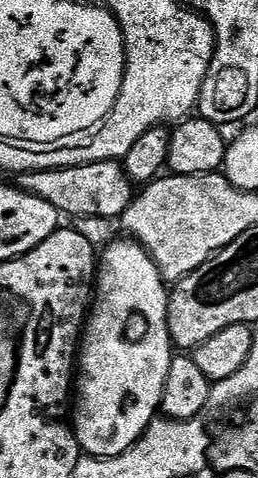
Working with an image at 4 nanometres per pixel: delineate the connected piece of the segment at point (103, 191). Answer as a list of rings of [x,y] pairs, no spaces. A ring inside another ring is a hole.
[[[100,161],[99,163],[81,163],[75,167],[29,171],[17,176],[16,185],[21,191],[48,201],[63,216],[71,215],[74,219],[114,219],[117,220],[126,212],[128,205],[136,194],[135,184],[128,177],[125,166],[118,161]]]

